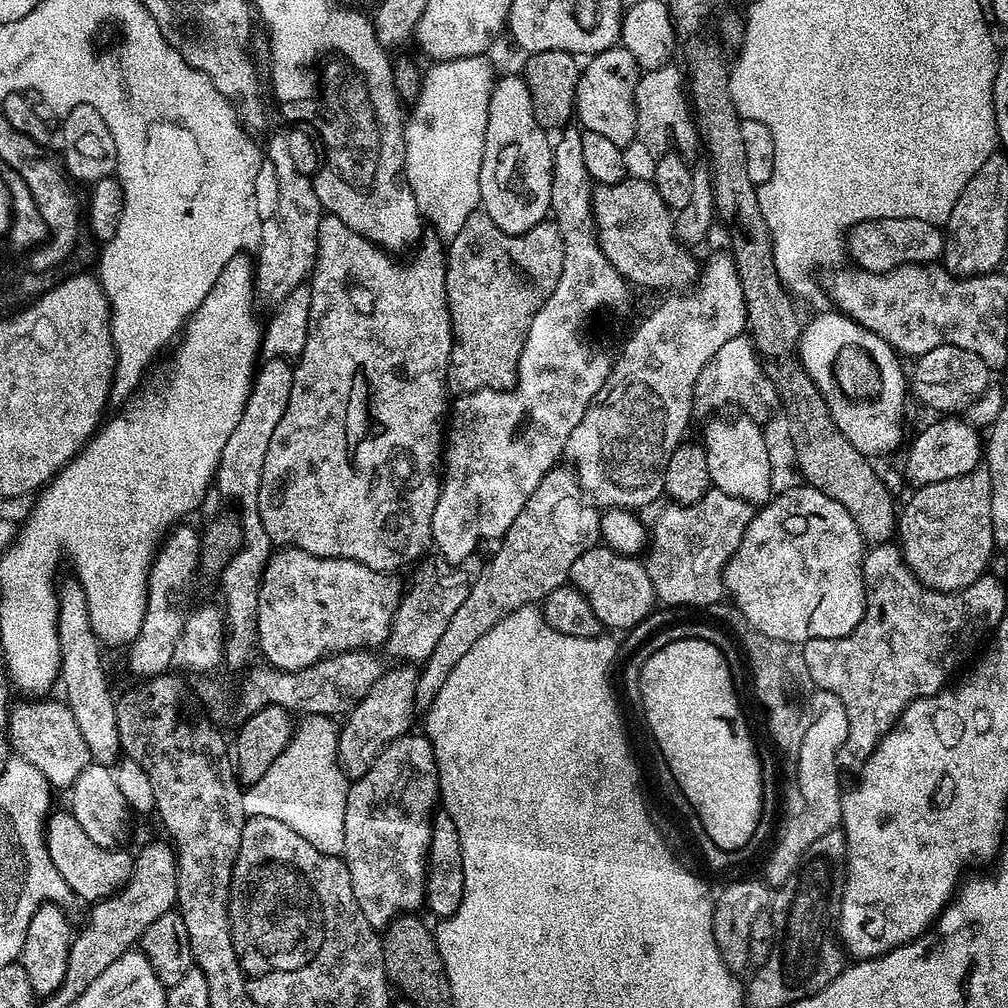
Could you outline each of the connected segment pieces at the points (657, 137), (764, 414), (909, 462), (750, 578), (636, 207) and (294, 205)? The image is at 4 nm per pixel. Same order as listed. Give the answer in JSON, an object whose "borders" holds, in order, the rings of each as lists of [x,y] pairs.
{"borders":[[[[669,62],[641,75],[636,87],[636,140],[644,143],[655,154],[667,153],[671,149],[668,147],[676,143],[675,151],[679,155],[692,158],[701,143],[686,99],[686,76],[681,65],[677,64]]],[[[744,334],[725,342],[715,352],[714,358],[710,358],[706,366],[702,366],[702,374],[698,374],[694,382],[692,406],[697,417],[711,417],[715,413],[712,412],[715,408],[724,408],[727,404],[741,404],[744,407],[741,409],[752,417],[755,424],[761,426],[767,423],[771,416],[781,411],[774,382],[765,374],[755,344]]],[[[936,418],[907,445],[904,476],[912,486],[946,482],[962,474],[970,474],[982,464],[982,436],[974,425],[964,418]]],[[[801,486],[794,489],[788,489],[785,492],[777,492],[767,504],[763,505],[753,515],[750,526],[746,526],[746,534],[742,534],[742,542],[738,550],[730,558],[730,562],[724,568],[724,590],[730,597],[735,611],[741,616],[749,629],[766,634],[769,638],[781,639],[783,642],[794,643],[803,646],[808,640],[817,640],[818,638],[842,638],[850,634],[858,626],[858,622],[864,617],[864,575],[862,566],[864,565],[864,553],[866,551],[866,541],[854,526],[854,518],[846,514],[843,506],[838,506],[834,498],[826,498],[816,488]]],[[[625,178],[617,184],[596,184],[592,189],[592,219],[602,254],[629,285],[665,288],[668,294],[679,294],[695,285],[701,265],[677,240],[673,209],[662,202],[662,194],[658,194],[651,179]]],[[[292,154],[287,156],[284,166],[273,167],[272,174],[276,177],[276,202],[273,214],[261,221],[254,287],[261,301],[277,306],[312,273],[316,264],[318,226],[324,211],[314,193],[311,177],[299,172]]]]}

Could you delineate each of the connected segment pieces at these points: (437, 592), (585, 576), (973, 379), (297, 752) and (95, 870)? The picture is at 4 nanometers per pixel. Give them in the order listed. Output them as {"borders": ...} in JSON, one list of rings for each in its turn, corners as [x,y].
{"borders":[[[[469,558],[462,564],[439,563],[421,563],[415,569],[417,572],[412,585],[409,588],[407,585],[406,591],[400,597],[400,605],[392,620],[392,632],[386,645],[386,651],[396,659],[396,662],[427,660],[434,646],[438,646],[438,638],[442,638],[446,626],[450,626],[450,618],[454,618],[458,606],[466,602],[466,596],[470,594],[474,582],[482,571],[481,561],[476,561],[476,558]]],[[[607,546],[586,550],[586,554],[570,566],[568,580],[586,598],[586,602],[590,602],[590,610],[598,614],[601,625],[608,630],[632,628],[642,623],[651,614],[652,604],[657,603],[647,563],[635,556],[623,556]]],[[[938,346],[915,357],[910,364],[910,392],[936,414],[960,414],[990,387],[990,369],[978,354],[962,350],[962,346]]],[[[305,715],[304,720],[295,725],[292,741],[274,758],[270,770],[258,778],[258,782],[244,788],[244,815],[278,818],[286,822],[290,830],[302,834],[310,846],[314,846],[327,856],[340,856],[344,850],[344,819],[346,818],[346,798],[348,797],[349,779],[340,767],[340,733],[338,724],[330,716]]],[[[53,811],[49,815],[46,821],[46,839],[48,853],[54,866],[58,866],[58,874],[66,878],[66,884],[79,899],[81,896],[87,902],[105,900],[107,896],[116,895],[132,876],[133,853],[98,846],[93,839],[86,836],[86,831],[82,830],[71,811]]]]}

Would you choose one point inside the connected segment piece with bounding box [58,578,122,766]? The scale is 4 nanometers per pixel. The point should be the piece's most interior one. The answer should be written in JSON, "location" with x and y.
{"location":[89,697]}

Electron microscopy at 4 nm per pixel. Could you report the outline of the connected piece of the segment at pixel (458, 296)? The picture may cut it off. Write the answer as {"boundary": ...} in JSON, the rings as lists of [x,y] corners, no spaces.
{"boundary":[[[482,210],[474,211],[470,214],[470,218],[466,218],[466,223],[462,226],[462,230],[458,230],[458,234],[454,234],[454,238],[446,248],[446,298],[448,299],[448,312],[452,315],[452,357],[448,363],[448,377],[460,387],[461,393],[475,392],[478,388],[498,388],[507,390],[513,388],[516,384],[516,367],[520,361],[522,354],[522,346],[528,331],[530,330],[530,322],[534,318],[534,314],[538,314],[538,310],[546,302],[546,298],[550,298],[550,294],[554,294],[554,286],[558,286],[558,278],[562,278],[562,234],[558,230],[558,226],[551,219],[543,220],[538,226],[534,226],[530,230],[526,230],[524,236],[511,236],[502,230],[498,230],[498,226],[494,226],[491,218]]]}

